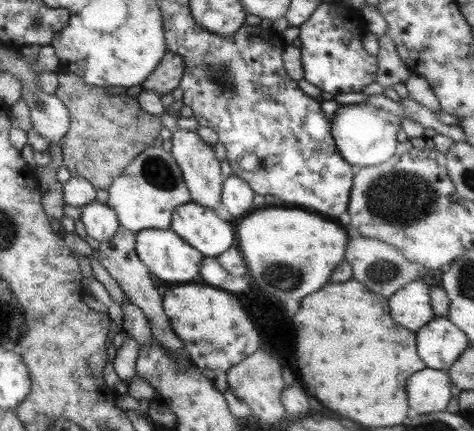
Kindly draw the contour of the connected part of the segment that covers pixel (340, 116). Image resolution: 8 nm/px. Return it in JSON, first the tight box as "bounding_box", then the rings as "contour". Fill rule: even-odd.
{"bounding_box":[330,102,401,168],"contour":[[[356,102],[340,105],[330,119],[330,134],[338,154],[346,164],[353,168],[376,166],[386,162],[394,154],[396,132],[400,128],[401,119],[371,105],[369,102]]]}

